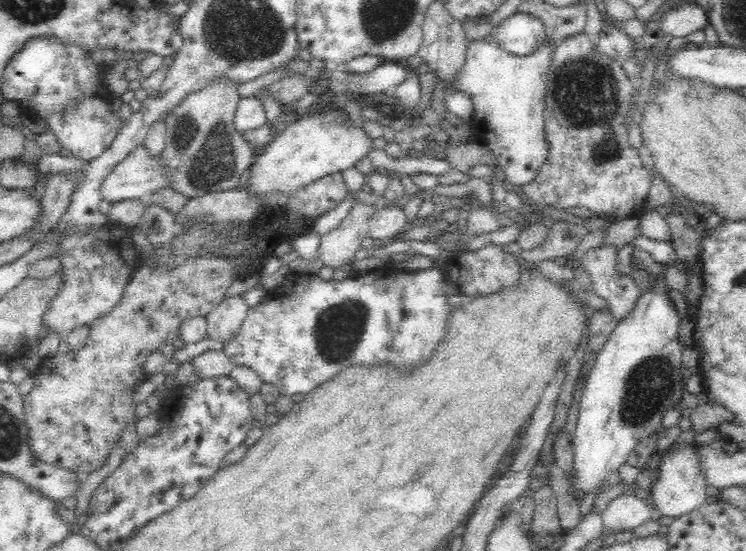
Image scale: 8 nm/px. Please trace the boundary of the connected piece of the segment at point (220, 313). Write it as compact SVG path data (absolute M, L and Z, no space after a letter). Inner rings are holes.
M245 295L225 298L223 302L212 308L207 318L207 337L226 344L236 336L242 326L247 312Z

